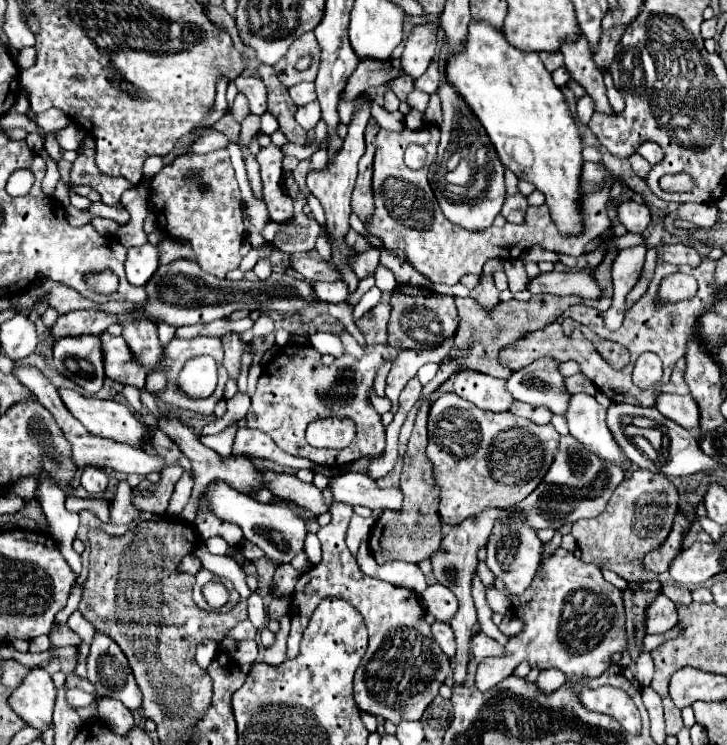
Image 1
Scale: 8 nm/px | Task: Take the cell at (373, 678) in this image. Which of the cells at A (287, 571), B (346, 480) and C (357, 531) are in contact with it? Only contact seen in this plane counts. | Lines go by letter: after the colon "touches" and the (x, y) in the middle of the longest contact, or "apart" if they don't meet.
A: touches (294, 585)
B: touches (342, 502)
C: touches (345, 538)

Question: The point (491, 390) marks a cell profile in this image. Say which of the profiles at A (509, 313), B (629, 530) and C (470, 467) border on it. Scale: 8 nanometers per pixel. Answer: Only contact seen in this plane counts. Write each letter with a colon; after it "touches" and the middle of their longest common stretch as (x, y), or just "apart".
A: touches (499, 377)
B: apart
C: touches (479, 406)

